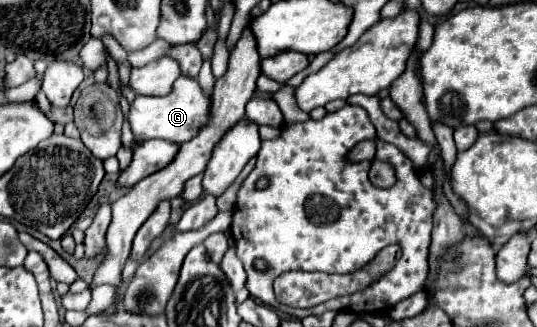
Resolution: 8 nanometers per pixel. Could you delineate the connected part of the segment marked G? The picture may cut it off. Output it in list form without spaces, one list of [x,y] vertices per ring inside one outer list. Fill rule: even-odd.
[[[179,76],[177,82],[173,84],[171,92],[165,96],[137,96],[129,104],[127,122],[131,126],[133,140],[137,144],[143,144],[151,138],[181,144],[185,140],[191,140],[197,134],[199,126],[205,124],[207,114],[209,114],[209,96],[205,96],[201,92],[201,86],[197,84],[197,80],[187,78],[187,76]]]

